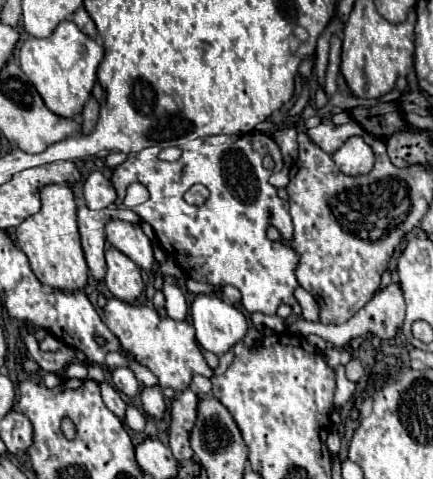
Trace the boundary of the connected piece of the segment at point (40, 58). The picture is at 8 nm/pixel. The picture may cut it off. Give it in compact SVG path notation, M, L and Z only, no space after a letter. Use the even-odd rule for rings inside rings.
M70 20L58 24L48 38L28 38L20 48L20 68L34 84L44 104L58 116L74 118L82 112L96 82L96 70L104 58L104 46L82 34Z

